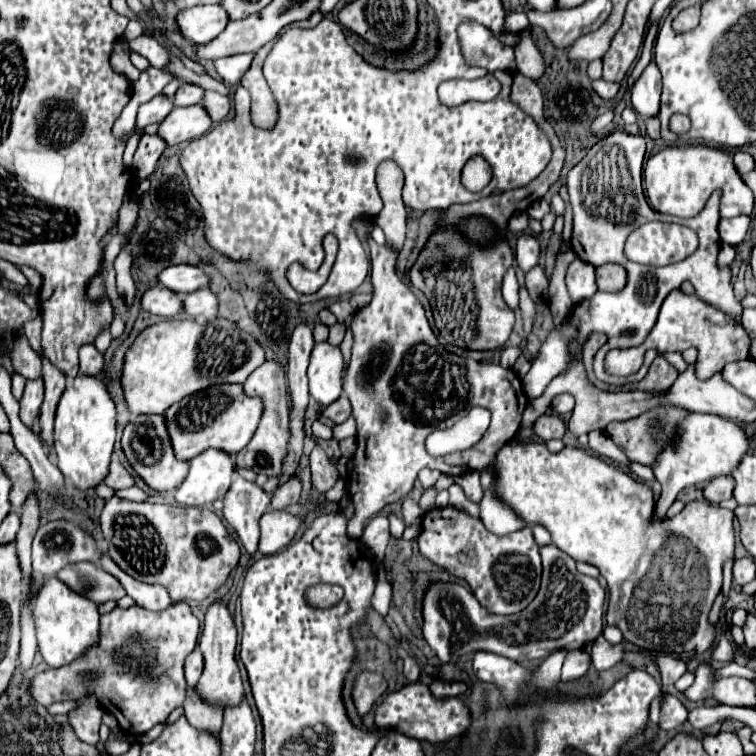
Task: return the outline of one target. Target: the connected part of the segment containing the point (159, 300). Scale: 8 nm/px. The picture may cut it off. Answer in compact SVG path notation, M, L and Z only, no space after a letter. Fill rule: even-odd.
M165 286L149 288L143 294L141 304L143 304L143 310L163 318L175 318L177 314L183 312L183 296L177 292L171 292Z

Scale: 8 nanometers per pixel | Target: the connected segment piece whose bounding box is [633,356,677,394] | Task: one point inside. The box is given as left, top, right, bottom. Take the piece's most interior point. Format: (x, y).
(661, 375)

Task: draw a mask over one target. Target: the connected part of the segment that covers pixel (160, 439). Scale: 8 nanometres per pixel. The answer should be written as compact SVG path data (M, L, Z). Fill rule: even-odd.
M141 414L135 416L127 426L125 426L125 434L123 434L123 452L127 456L127 460L131 462L131 466L135 468L135 472L155 490L159 492L169 492L169 490L177 490L181 486L181 482L185 480L187 472L189 472L189 462L181 462L175 458L171 440L169 440L169 432L167 432L167 424L165 424L165 416L163 414Z

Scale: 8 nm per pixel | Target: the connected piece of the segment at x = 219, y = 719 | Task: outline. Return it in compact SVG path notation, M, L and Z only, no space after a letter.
M185 700L185 716L193 728L219 736L223 724L223 712L219 708L207 706L199 700Z

